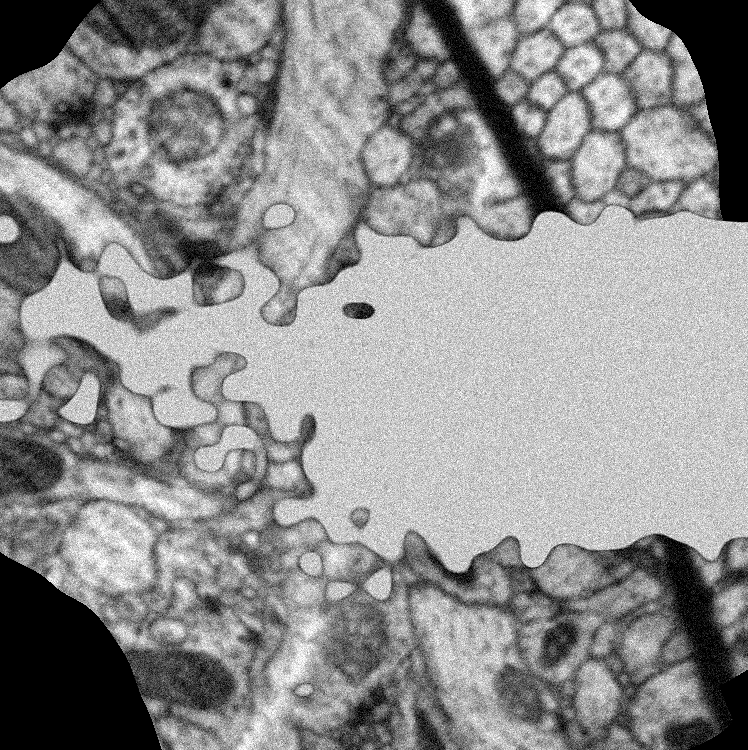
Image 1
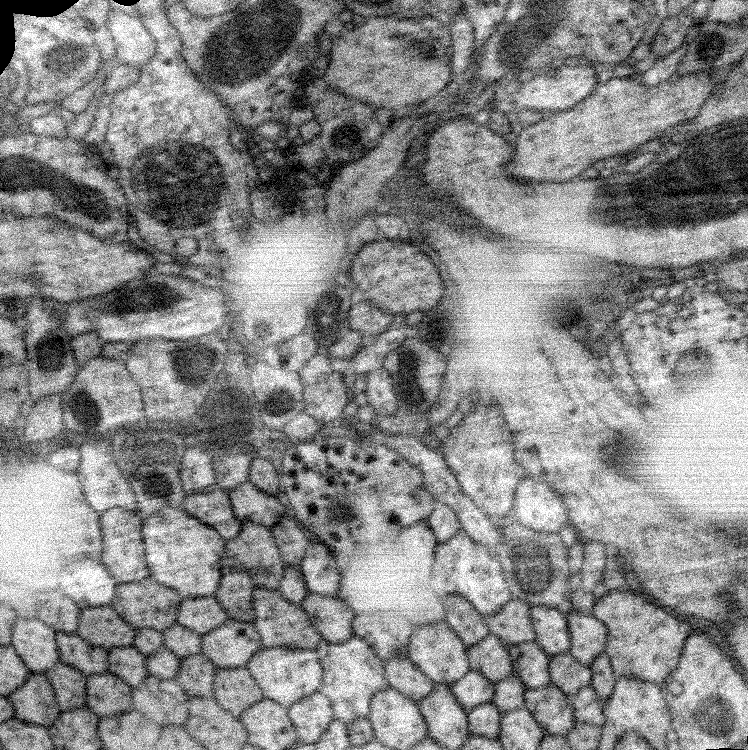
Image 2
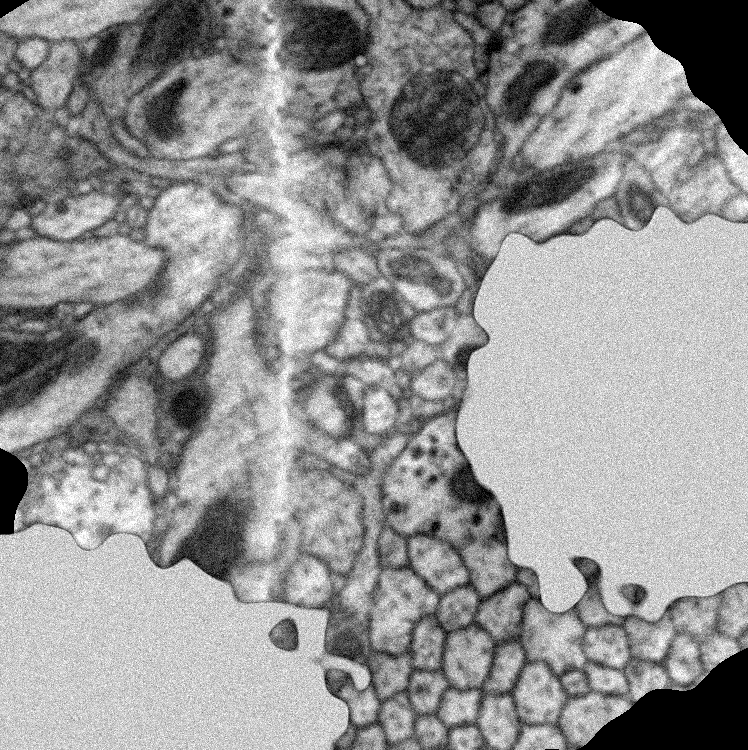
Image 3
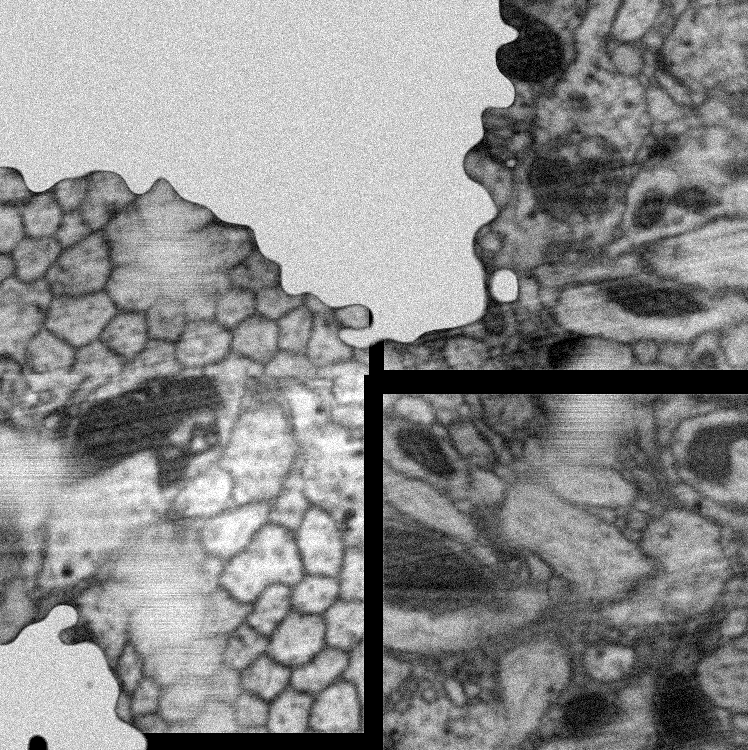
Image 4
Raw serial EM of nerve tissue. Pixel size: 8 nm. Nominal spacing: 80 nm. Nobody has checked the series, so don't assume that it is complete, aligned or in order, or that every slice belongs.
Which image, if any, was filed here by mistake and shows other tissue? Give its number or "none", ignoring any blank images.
none

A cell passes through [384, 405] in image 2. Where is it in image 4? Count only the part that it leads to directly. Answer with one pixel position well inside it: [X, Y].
[355, 385]

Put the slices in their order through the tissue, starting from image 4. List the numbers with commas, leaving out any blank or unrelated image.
4, 3, 2, 1

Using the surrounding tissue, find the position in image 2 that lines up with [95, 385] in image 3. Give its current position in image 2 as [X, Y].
[620, 245]

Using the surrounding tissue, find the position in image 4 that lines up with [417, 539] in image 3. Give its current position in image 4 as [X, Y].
[318, 510]

